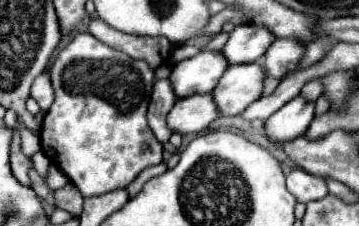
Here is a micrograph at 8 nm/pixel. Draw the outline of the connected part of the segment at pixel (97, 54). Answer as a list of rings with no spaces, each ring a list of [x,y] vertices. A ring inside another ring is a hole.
[[[79,33],[63,51],[59,51],[59,55],[53,59],[51,63],[51,83],[53,83],[53,89],[55,89],[55,101],[51,105],[51,109],[47,111],[45,119],[43,119],[43,125],[41,125],[41,149],[43,153],[51,159],[53,165],[57,165],[69,179],[73,185],[79,187],[81,195],[83,197],[93,197],[93,195],[103,195],[103,193],[109,193],[109,191],[115,191],[115,189],[123,189],[127,187],[143,169],[151,167],[151,165],[159,165],[159,161],[163,161],[163,147],[161,143],[155,139],[151,127],[147,125],[147,105],[149,105],[149,97],[151,97],[151,87],[153,87],[153,69],[147,67],[145,61],[135,61],[131,57],[127,57],[125,53],[119,53],[117,49],[111,49],[107,47],[105,43],[97,41],[91,33]]]

